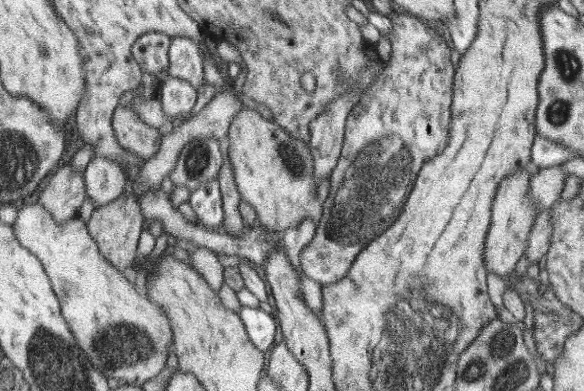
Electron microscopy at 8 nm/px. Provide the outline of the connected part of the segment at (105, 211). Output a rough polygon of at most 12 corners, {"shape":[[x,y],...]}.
{"shape":[[137,194],[95,208],[88,232],[122,271],[137,259],[143,211]]}

